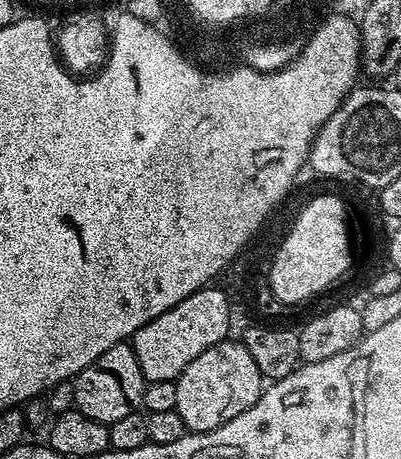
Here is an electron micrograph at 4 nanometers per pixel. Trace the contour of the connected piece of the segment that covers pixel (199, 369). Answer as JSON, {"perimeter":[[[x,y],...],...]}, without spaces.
{"perimeter":[[[227,338],[216,346],[204,350],[200,358],[188,362],[184,370],[174,381],[176,386],[176,404],[174,411],[184,418],[184,426],[190,432],[207,432],[224,426],[236,414],[248,410],[262,396],[264,378],[248,354],[241,339]]]}

